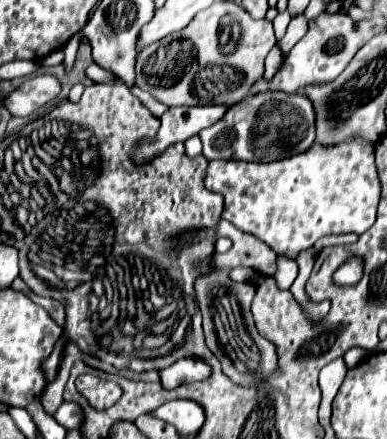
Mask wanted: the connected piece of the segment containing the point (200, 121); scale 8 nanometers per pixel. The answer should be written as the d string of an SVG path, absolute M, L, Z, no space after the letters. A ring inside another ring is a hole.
M131 86L129 90L133 92L133 96L137 96L137 98L141 100L143 106L147 106L157 118L161 118L161 128L159 128L157 136L155 136L153 140L141 140L141 144L137 144L137 150L131 152L131 160L133 160L135 164L145 164L145 162L149 162L149 160L155 160L157 156L161 156L161 152L165 152L165 148L169 148L169 146L175 144L175 142L185 142L185 140L189 140L191 136L197 136L203 128L207 128L207 126L211 126L213 122L221 120L221 116L225 116L225 112L227 112L227 106L221 106L221 104L201 106L201 108L185 108L185 106L181 106L181 108L169 108L169 110L167 110L167 106L163 106L161 102L155 102L147 92L139 90L137 86Z

